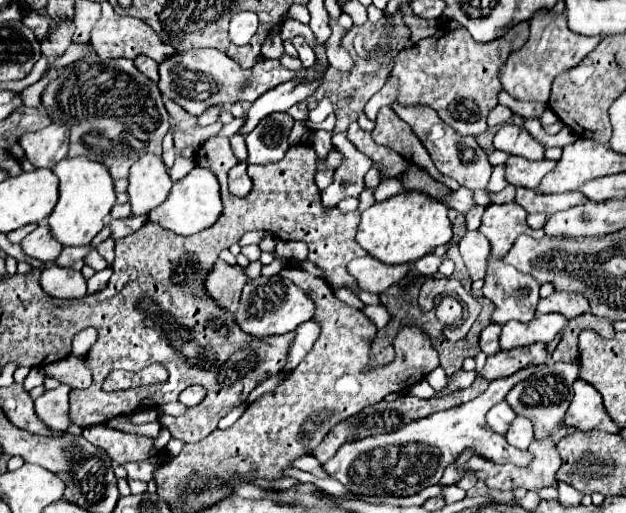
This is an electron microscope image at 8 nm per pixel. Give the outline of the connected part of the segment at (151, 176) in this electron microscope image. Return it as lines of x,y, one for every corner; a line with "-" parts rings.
143,153
129,171
129,205
133,215
147,215
151,209
161,205
171,189
173,181
167,167
157,155

